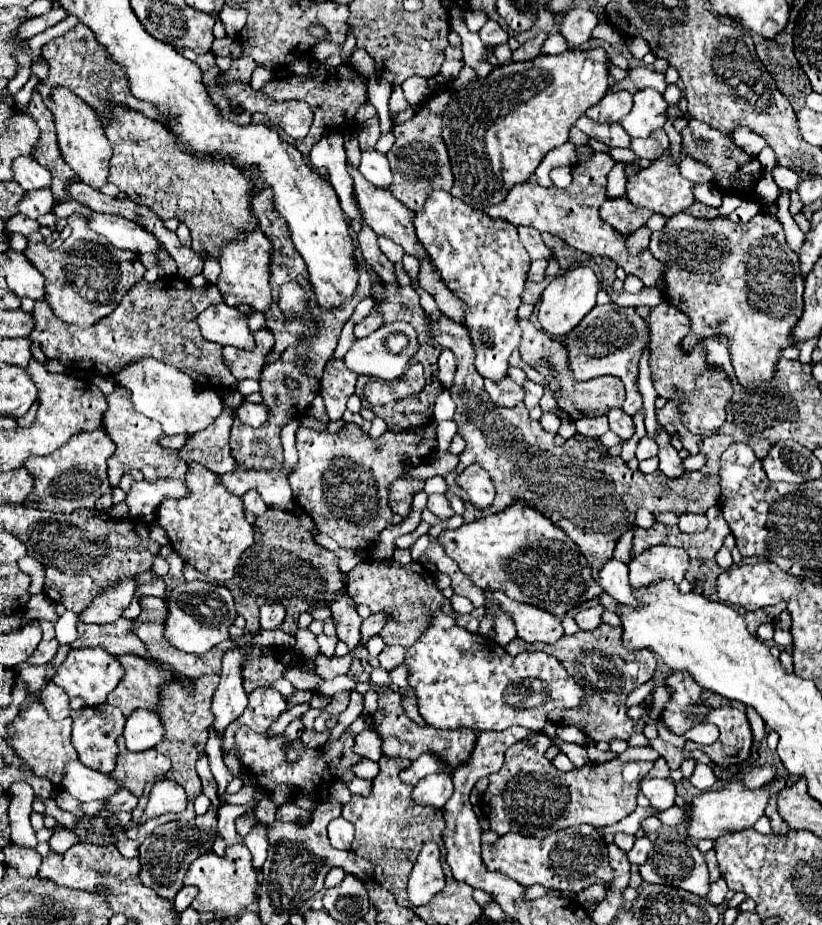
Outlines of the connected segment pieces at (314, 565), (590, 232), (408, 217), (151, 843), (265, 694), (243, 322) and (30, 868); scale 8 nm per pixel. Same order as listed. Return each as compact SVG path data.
M268 508L266 514L256 516L256 528L262 532L262 540L254 542L242 554L236 574L226 582L226 588L234 596L238 614L246 618L246 628L250 634L260 634L258 608L262 602L280 602L286 608L286 620L280 628L288 634L294 634L298 630L298 614L326 606L330 596L346 584L346 576L338 568L336 556L314 544L300 528L294 514Z
M594 152L586 162L572 166L572 184L568 188L544 188L538 182L516 184L508 190L504 202L484 208L490 218L502 218L512 222L514 226L532 226L540 232L550 232L562 240L566 240L572 248L592 254L592 256L608 256L618 266L624 268L626 274L638 276L644 286L654 286L662 274L660 262L650 258L650 250L640 256L630 256L626 250L626 242L614 236L614 228L610 228L598 214L602 202L606 200L606 176L612 170L614 160L604 152Z
M348 164L348 172L354 180L354 198L356 198L358 208L362 210L364 222L376 234L384 234L384 236L392 238L396 244L400 244L406 254L412 254L416 258L418 258L418 254L426 256L426 250L422 250L422 244L418 242L418 238L414 238L414 212L408 210L406 206L402 206L402 202L398 202L390 194L390 190L384 190L384 188L378 188L378 186L372 186L370 182L366 182L366 178L362 178L362 174L356 168L352 168L350 164Z
M202 754L198 758L196 770L202 780L202 792L212 800L210 810L204 816L196 816L194 820L180 820L180 822L168 822L168 824L158 826L140 846L140 880L142 880L142 884L150 886L152 890L158 890L158 894L168 900L172 900L176 896L176 892L182 888L182 878L184 878L190 862L194 858L198 858L198 854L204 854L206 850L210 850L212 840L218 836L216 810L220 808L220 800L216 794L216 782L212 778L206 754Z
M258 688L252 694L248 694L248 706L246 710L224 730L224 742L222 752L238 756L234 750L234 734L240 726L248 726L250 730L264 734L266 728L278 720L278 716L286 710L286 700L280 692L274 688Z
M224 302L208 306L204 312L200 312L196 316L196 324L200 326L200 332L208 342L234 346L240 350L254 348L254 338L248 330L246 314L240 314L236 308L226 306Z
M8 844L4 848L4 856L6 856L6 862L12 868L16 868L18 876L34 878L38 874L42 858L40 858L40 854L36 850L28 850L28 848L20 848L20 846Z

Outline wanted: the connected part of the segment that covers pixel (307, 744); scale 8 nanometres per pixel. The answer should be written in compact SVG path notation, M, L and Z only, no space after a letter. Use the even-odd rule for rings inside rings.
M304 730L300 740L302 740L304 748L322 748L324 742L328 740L328 734L326 732L316 732L316 730Z

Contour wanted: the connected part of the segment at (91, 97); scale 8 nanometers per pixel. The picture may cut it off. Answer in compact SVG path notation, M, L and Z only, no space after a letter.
M80 22L72 30L68 30L64 36L42 46L42 58L50 66L48 76L42 80L42 84L52 88L64 86L70 92L78 94L78 98L82 98L90 106L98 106L102 98L114 98L114 102L122 102L122 106L138 110L150 118L150 110L146 110L146 102L138 102L132 98L126 86L126 74L122 74L122 68L110 62L110 56L106 54L106 50L102 50L98 42L94 42L94 34L90 34L90 30L86 30L86 26L82 26Z

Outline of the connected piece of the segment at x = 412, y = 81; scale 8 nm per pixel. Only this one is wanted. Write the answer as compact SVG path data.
M419 76L406 79L402 85L404 96L409 104L421 103L421 99L429 92L428 81Z

